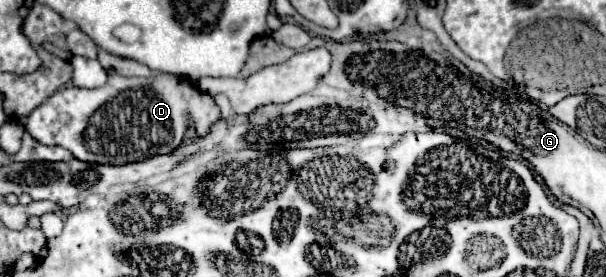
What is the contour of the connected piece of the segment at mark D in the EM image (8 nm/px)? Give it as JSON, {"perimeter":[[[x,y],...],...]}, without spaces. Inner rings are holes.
{"perimeter":[[[110,72],[102,88],[64,86],[26,118],[24,128],[40,144],[62,146],[78,160],[120,166],[172,152],[184,140],[188,118],[196,122],[198,134],[206,134],[208,126],[220,118],[212,96],[198,90],[190,80],[174,74],[124,78]]]}

